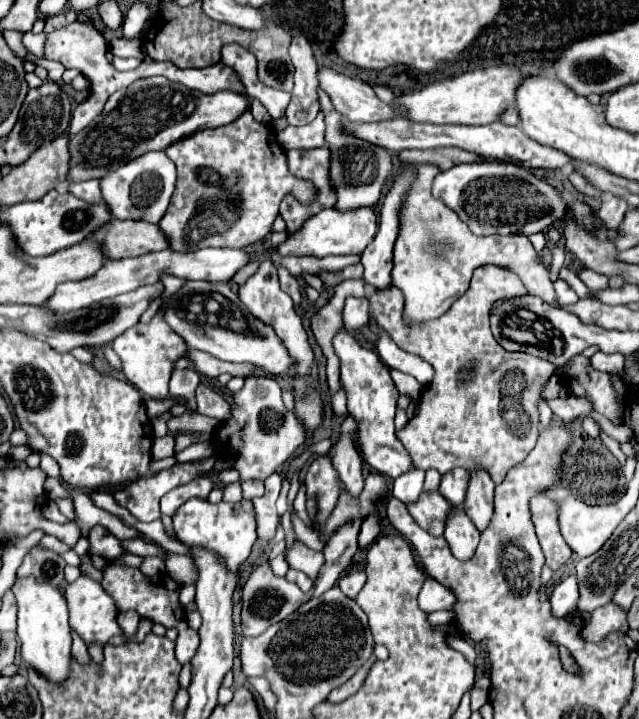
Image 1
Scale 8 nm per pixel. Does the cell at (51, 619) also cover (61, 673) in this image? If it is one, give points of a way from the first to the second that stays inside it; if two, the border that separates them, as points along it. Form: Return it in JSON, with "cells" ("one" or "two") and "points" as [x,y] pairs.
{"cells":"one","points":[[54,646]]}

